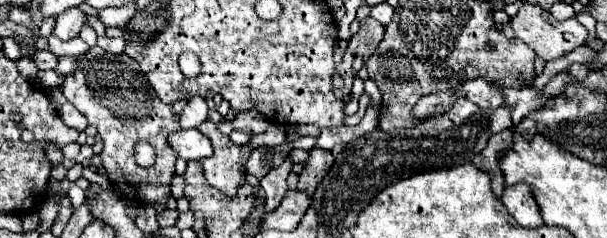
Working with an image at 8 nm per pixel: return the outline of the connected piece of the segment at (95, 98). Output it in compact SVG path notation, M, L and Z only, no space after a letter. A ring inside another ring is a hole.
M92 46L88 52L80 54L76 58L76 68L74 72L64 76L64 84L62 84L62 92L66 96L66 100L70 104L74 104L86 118L90 124L94 124L98 128L98 134L102 136L104 142L104 150L100 154L104 168L110 176L110 182L132 202L136 204L152 204L156 208L156 212L164 210L166 198L170 196L170 180L174 176L174 162L178 158L178 154L174 154L174 150L168 144L168 134L178 130L178 116L172 112L172 106L164 104L152 90L150 82L146 82L146 76L142 72L126 72L126 74L108 74L108 54L106 50L102 50L100 46ZM138 138L148 140L154 150L156 150L156 164L150 168L142 168L134 162L134 142Z

